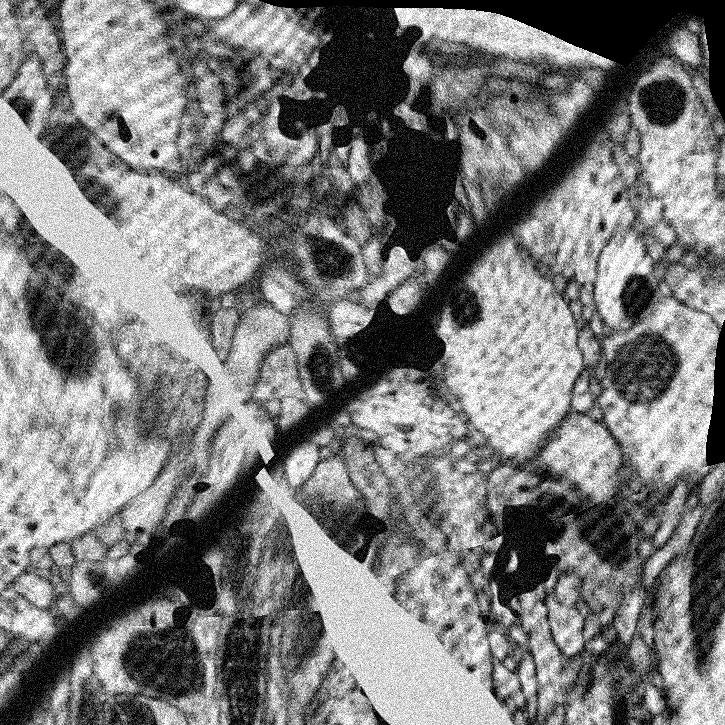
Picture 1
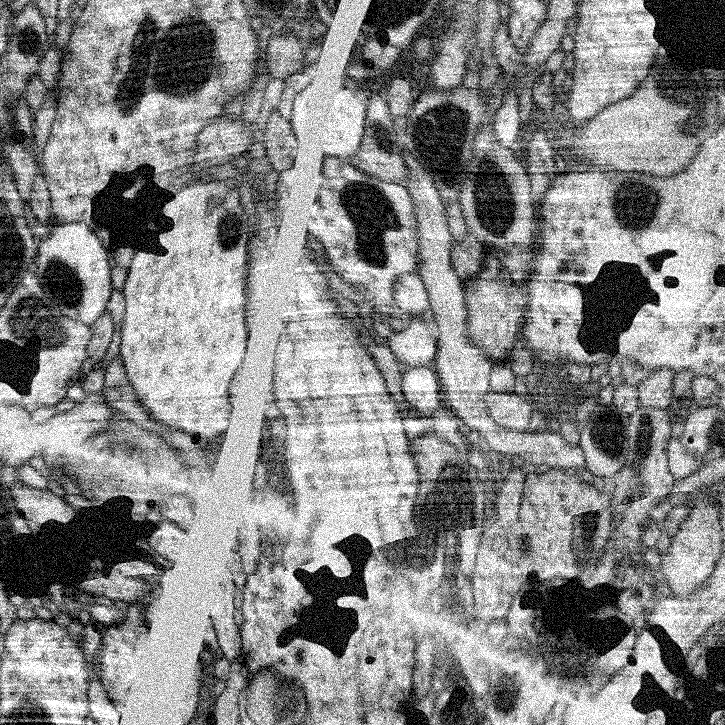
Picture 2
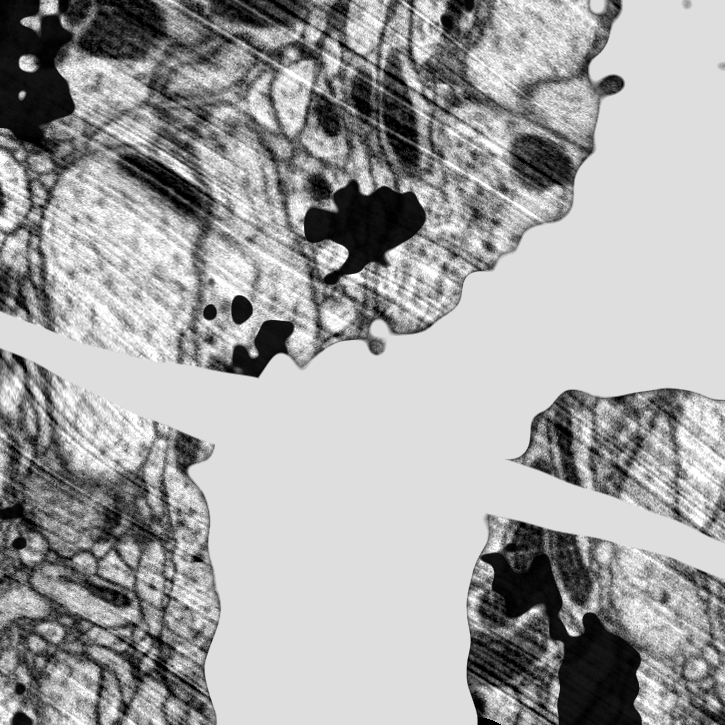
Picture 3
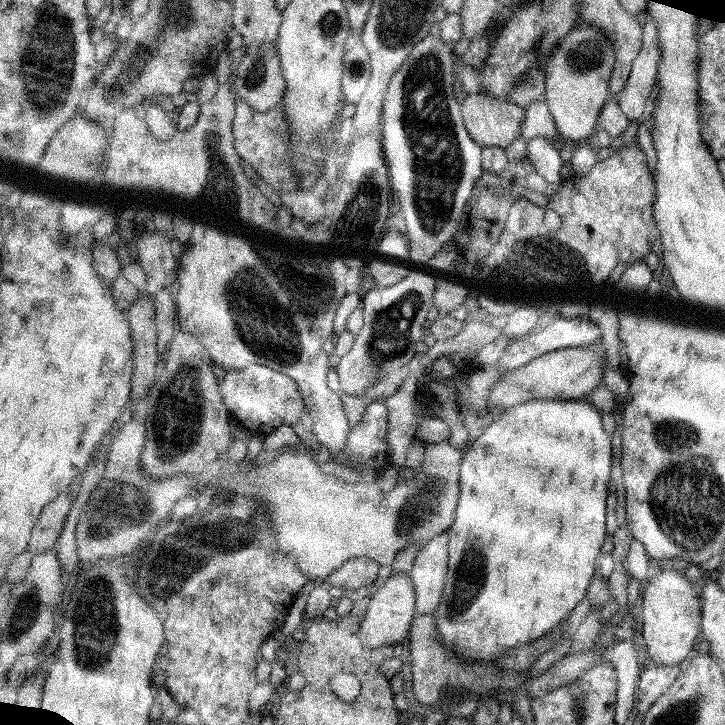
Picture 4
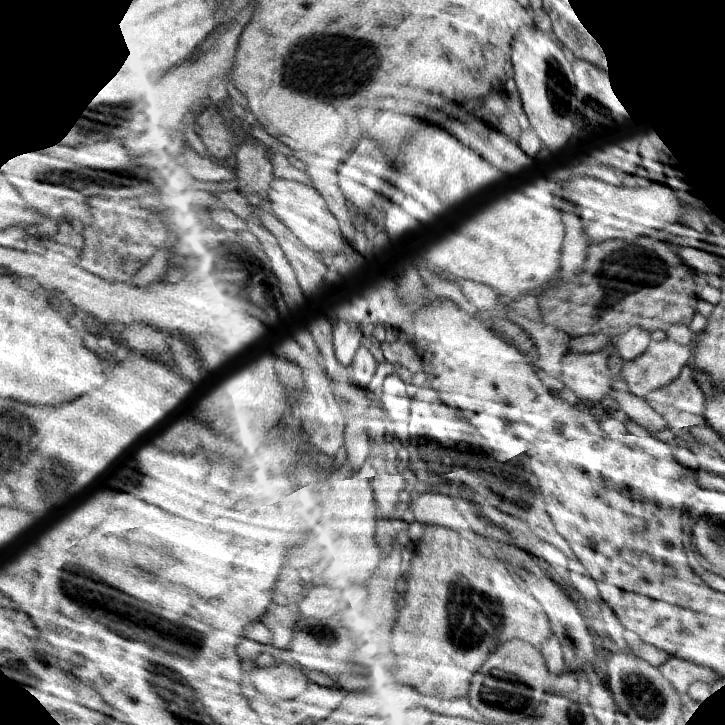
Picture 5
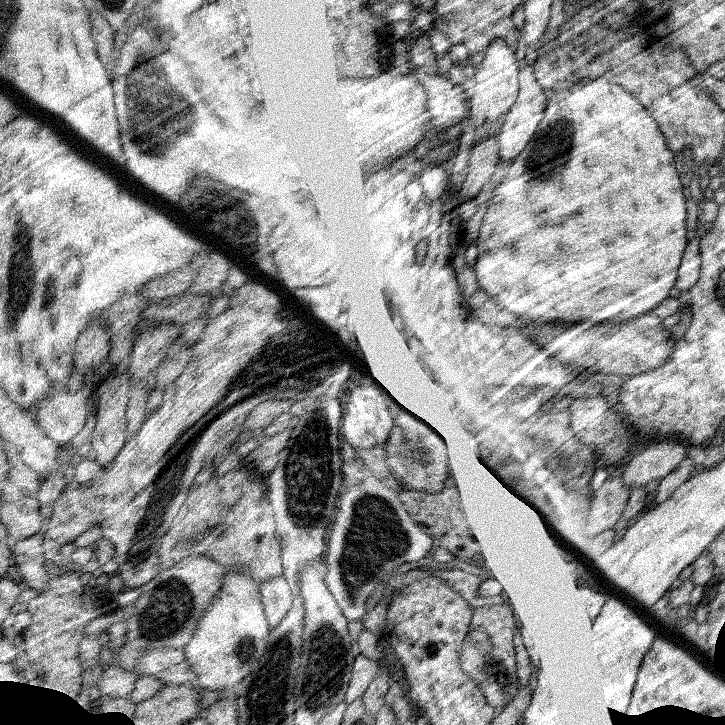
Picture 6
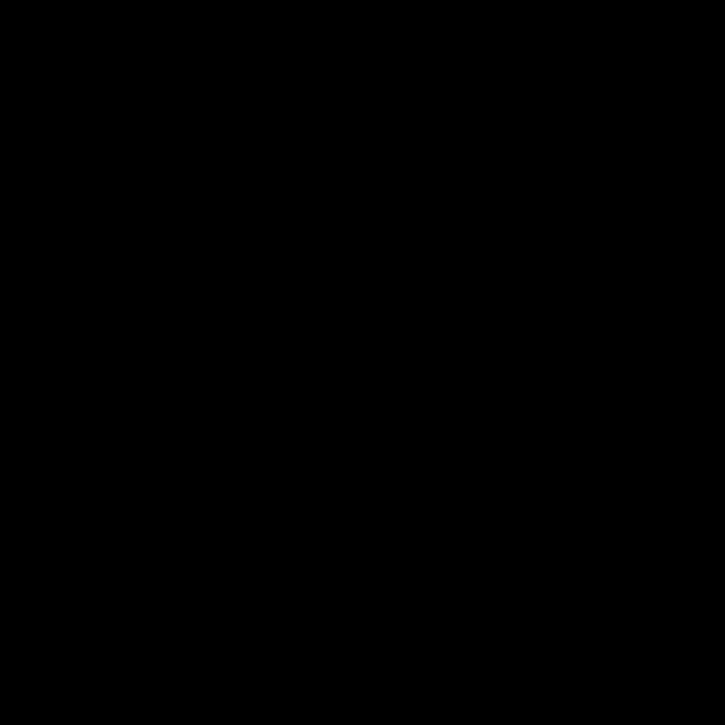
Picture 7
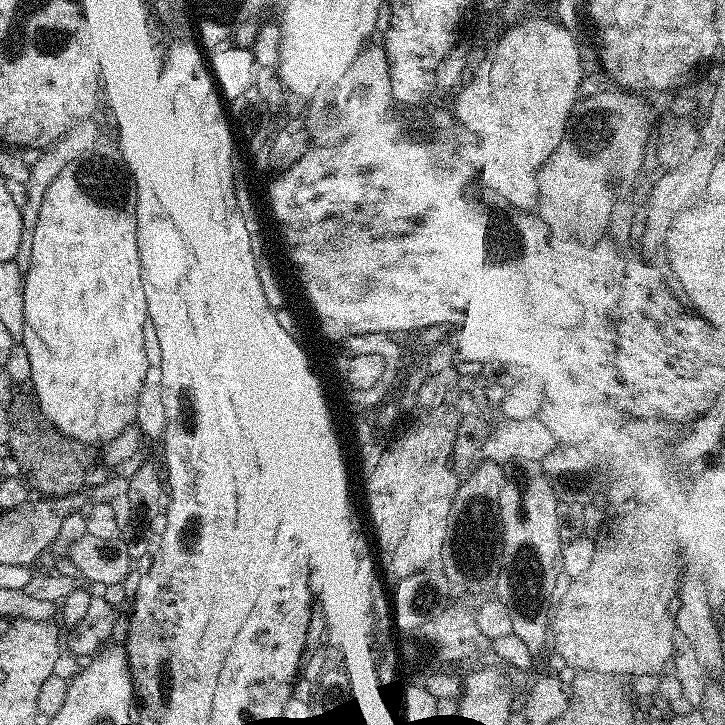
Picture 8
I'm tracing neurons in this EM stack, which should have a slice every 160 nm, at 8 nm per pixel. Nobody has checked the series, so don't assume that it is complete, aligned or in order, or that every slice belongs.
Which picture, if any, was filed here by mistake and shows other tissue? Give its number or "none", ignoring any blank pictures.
none

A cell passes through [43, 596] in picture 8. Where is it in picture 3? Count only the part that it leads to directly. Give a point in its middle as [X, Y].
[119, 638]

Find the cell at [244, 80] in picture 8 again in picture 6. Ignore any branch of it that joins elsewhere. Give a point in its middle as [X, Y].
[497, 81]

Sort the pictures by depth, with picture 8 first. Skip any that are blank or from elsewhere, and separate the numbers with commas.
8, 3, 2, 5, 1, 6, 4

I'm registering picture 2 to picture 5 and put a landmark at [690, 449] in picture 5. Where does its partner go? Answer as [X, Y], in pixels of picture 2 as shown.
[230, 626]

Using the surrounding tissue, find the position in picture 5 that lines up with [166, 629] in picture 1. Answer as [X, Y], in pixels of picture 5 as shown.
[445, 593]

